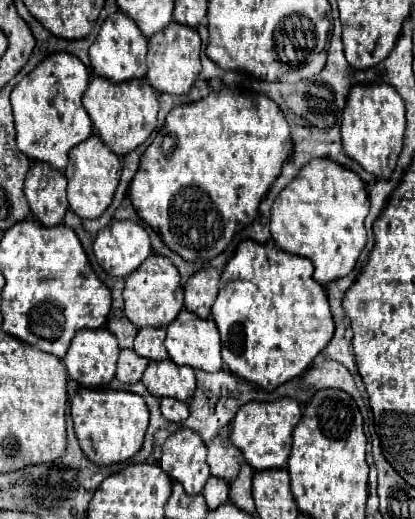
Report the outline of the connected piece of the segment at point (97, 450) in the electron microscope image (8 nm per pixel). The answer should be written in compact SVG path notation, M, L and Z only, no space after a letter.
M80 387L72 399L70 415L84 455L96 465L114 465L130 459L140 451L148 427L148 407L144 399L128 391Z

